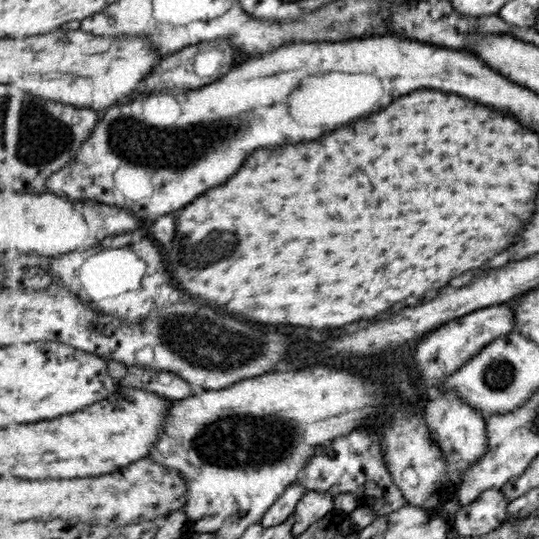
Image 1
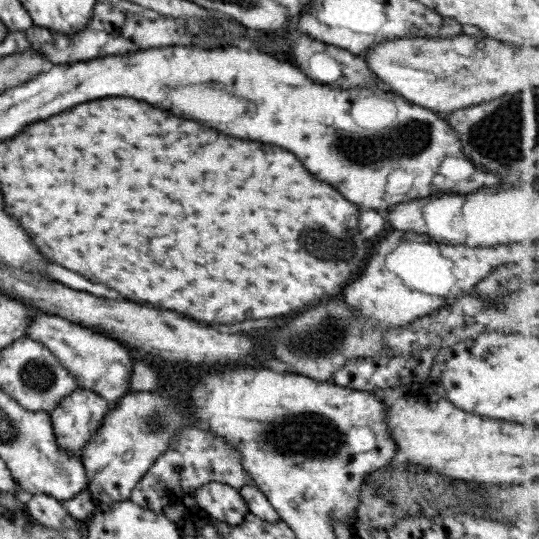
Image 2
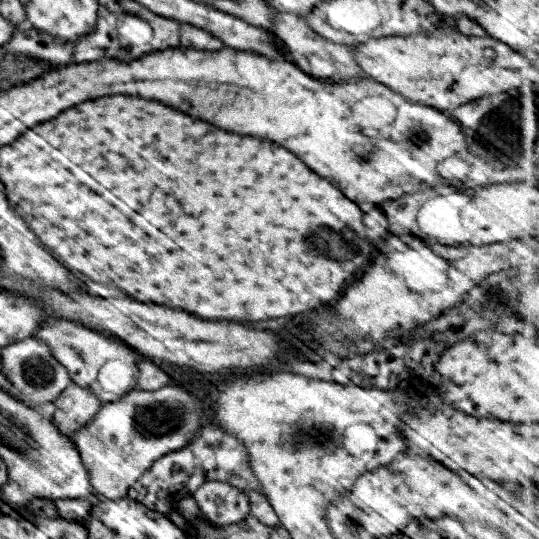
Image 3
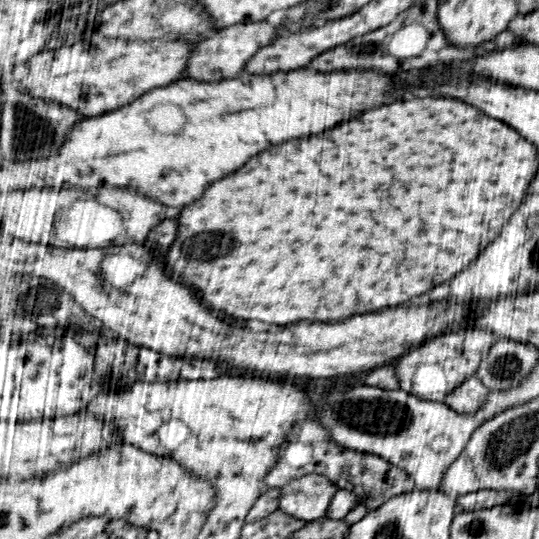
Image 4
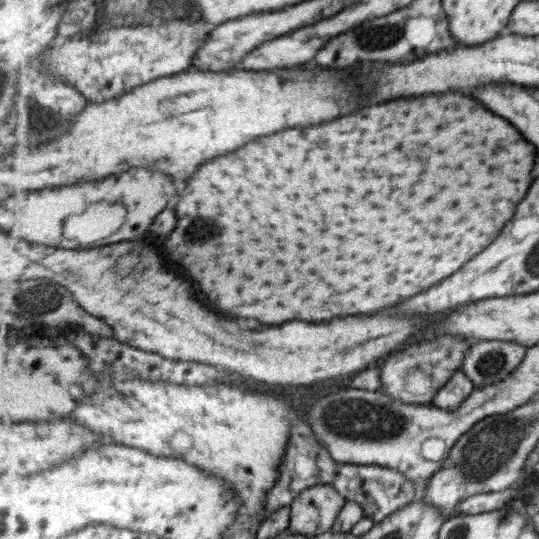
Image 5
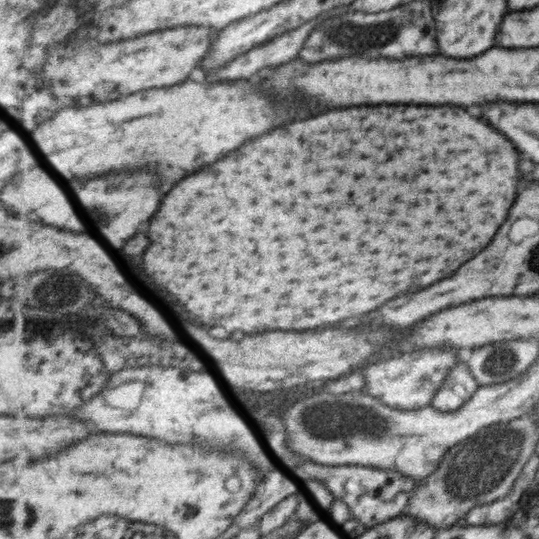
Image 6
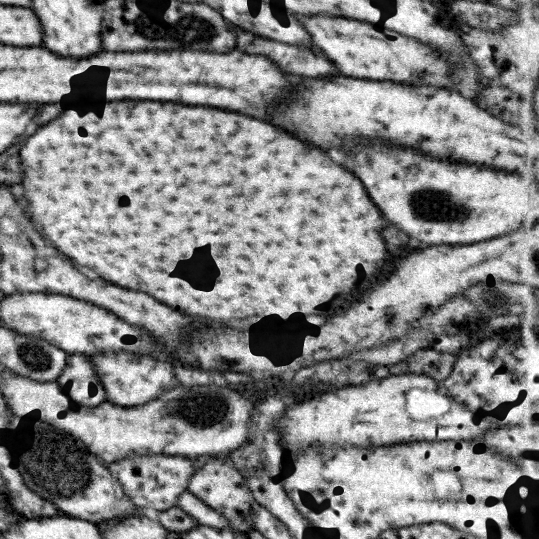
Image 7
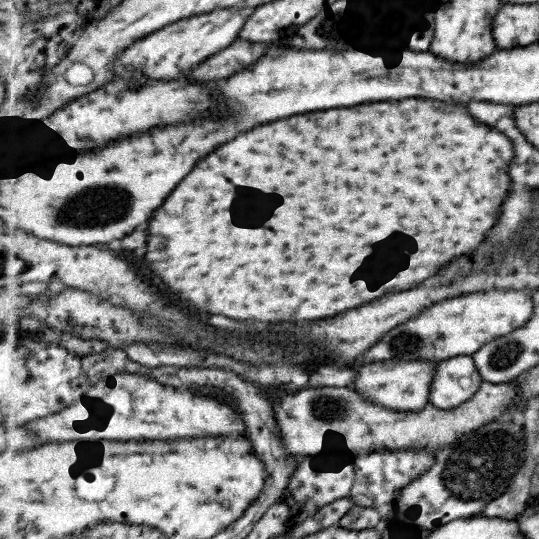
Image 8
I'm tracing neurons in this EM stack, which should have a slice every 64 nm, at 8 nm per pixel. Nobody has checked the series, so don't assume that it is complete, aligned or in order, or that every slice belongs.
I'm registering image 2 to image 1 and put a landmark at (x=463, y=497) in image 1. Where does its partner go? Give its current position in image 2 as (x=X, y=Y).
(x=73, y=497)

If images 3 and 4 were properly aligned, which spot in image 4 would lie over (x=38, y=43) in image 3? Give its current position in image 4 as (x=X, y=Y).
(x=502, y=40)

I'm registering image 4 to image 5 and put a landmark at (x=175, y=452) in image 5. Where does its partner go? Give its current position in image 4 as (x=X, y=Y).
(x=167, y=444)

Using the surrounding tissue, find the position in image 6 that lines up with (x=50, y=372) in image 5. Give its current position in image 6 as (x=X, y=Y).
(x=69, y=368)

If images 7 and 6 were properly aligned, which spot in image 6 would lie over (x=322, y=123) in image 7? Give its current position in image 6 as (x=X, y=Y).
(x=205, y=131)

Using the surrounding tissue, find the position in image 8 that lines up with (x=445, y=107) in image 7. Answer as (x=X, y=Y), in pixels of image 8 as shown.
(x=93, y=107)

